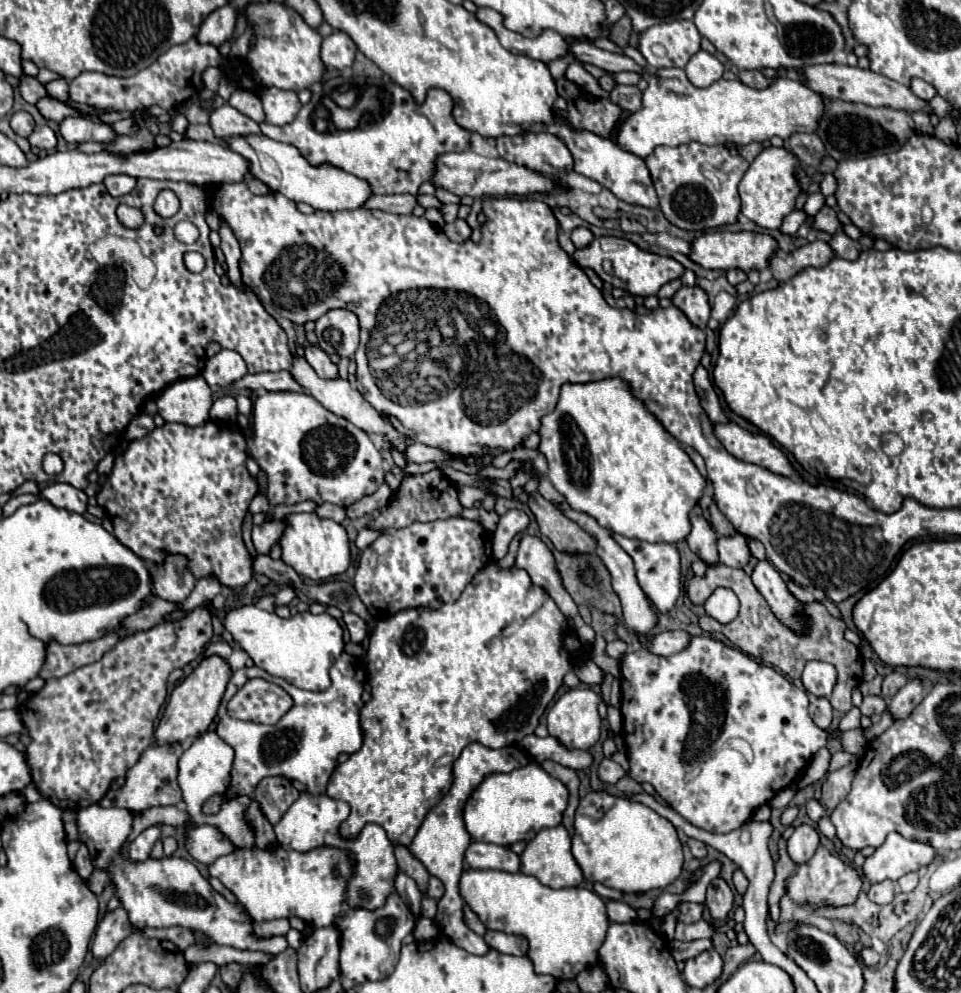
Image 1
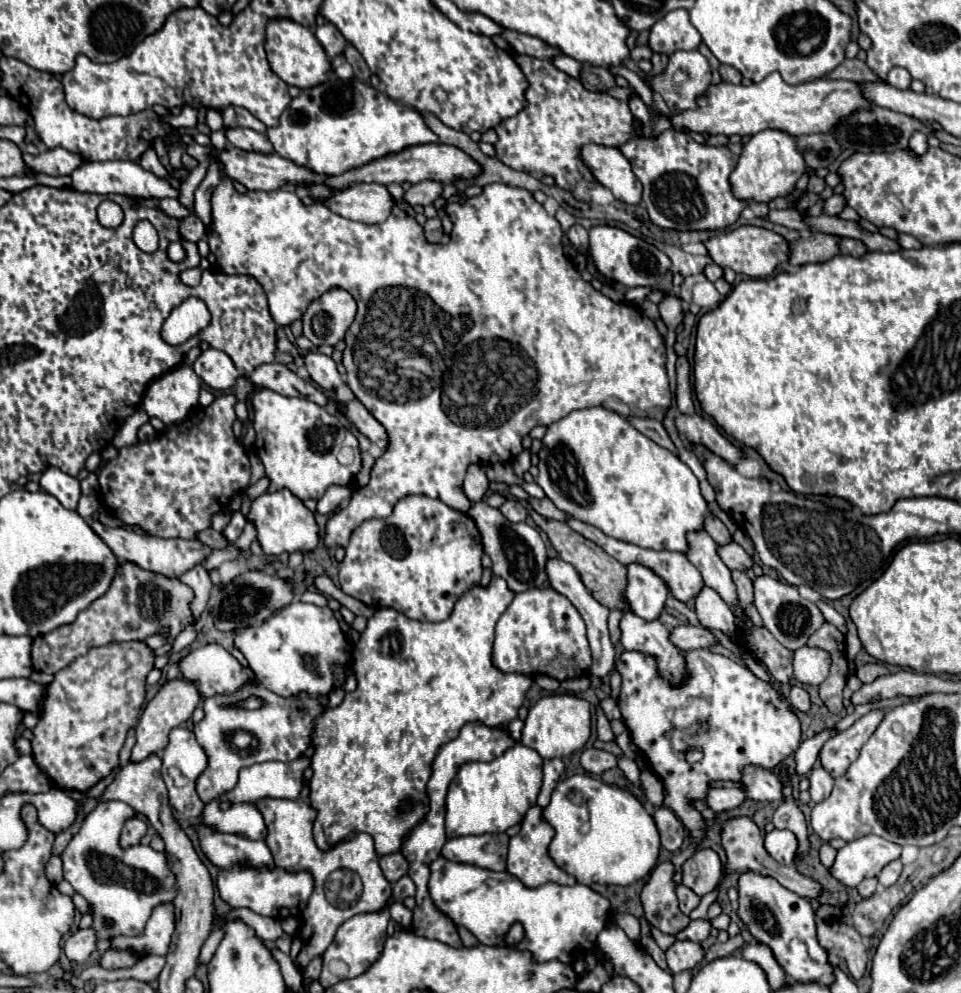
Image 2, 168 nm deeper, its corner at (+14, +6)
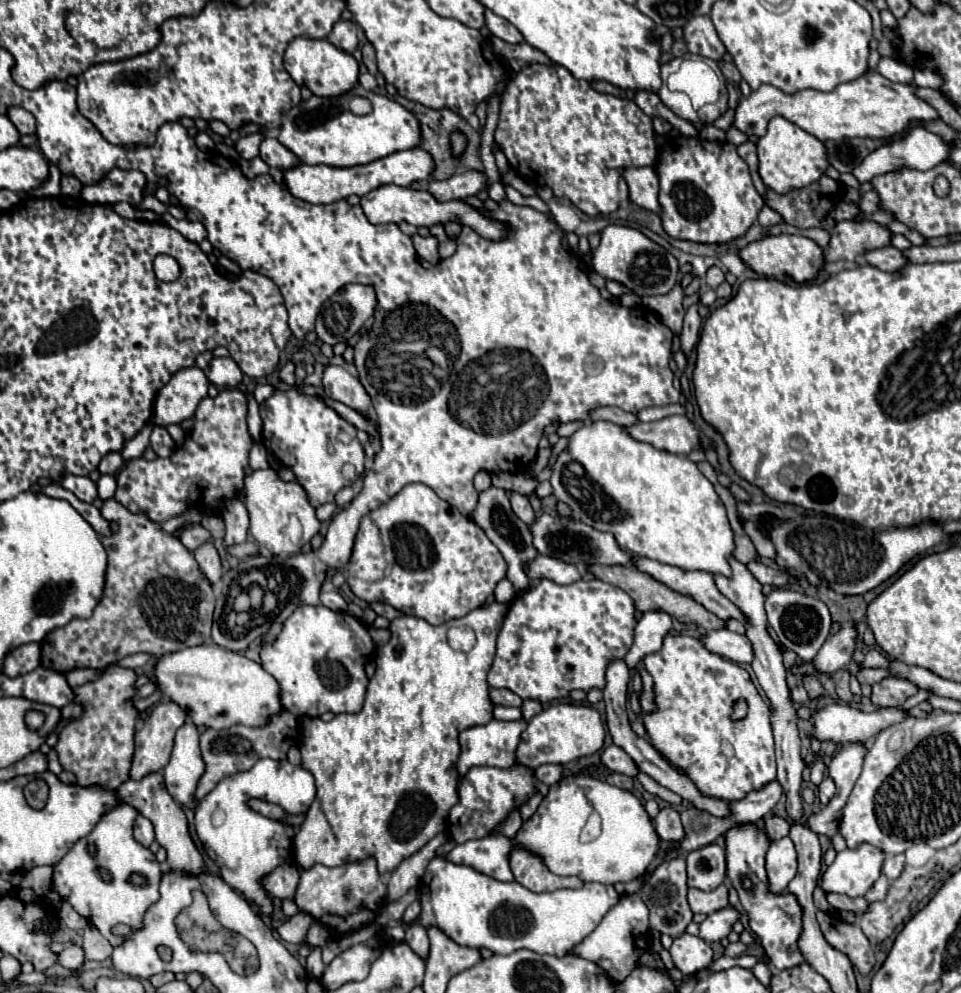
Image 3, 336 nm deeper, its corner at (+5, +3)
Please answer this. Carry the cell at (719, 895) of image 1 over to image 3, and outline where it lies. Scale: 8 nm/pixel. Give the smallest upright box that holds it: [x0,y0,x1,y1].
[686,843,726,891]

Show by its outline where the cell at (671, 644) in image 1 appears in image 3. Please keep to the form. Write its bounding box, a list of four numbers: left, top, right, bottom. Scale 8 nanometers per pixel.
[702,629,754,663]

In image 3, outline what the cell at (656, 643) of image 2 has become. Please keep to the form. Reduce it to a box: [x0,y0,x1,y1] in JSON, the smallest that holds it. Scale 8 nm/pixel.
[644,635,776,801]

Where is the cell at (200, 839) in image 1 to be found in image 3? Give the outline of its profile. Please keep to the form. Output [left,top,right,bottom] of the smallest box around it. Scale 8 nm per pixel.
[264,863,298,899]

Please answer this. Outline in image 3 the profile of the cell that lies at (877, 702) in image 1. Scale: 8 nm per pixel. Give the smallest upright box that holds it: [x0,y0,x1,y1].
[872,677,918,707]

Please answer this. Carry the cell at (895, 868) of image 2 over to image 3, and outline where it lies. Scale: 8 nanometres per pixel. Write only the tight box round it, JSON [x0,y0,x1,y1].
[882,853,904,881]

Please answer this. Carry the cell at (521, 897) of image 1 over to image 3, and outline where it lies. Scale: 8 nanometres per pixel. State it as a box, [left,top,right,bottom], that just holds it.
[414,857,620,957]

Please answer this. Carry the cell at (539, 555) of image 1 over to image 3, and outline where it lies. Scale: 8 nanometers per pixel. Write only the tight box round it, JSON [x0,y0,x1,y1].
[470,487,538,593]

